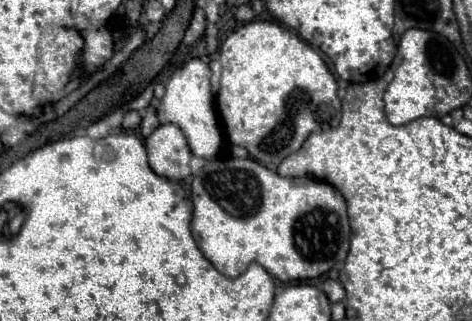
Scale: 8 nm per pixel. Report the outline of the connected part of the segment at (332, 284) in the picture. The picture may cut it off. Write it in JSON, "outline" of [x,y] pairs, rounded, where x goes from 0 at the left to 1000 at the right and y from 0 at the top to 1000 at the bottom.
{"outline":[[[693,869],[693,875],[684,882],[684,907],[689,907],[689,919],[697,925],[701,944],[710,944],[710,938],[727,938],[727,931],[731,931],[731,900],[727,900],[727,888],[722,888],[718,875]]]}

